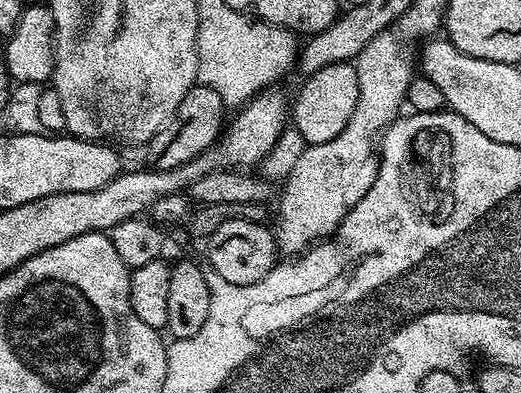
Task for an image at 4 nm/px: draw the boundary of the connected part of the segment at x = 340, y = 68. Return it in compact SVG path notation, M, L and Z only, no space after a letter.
M337 62L331 66L321 67L319 71L308 76L300 87L299 94L289 109L289 117L294 129L303 136L307 145L329 143L329 139L337 139L349 123L353 115L353 107L357 107L357 71L354 64Z

